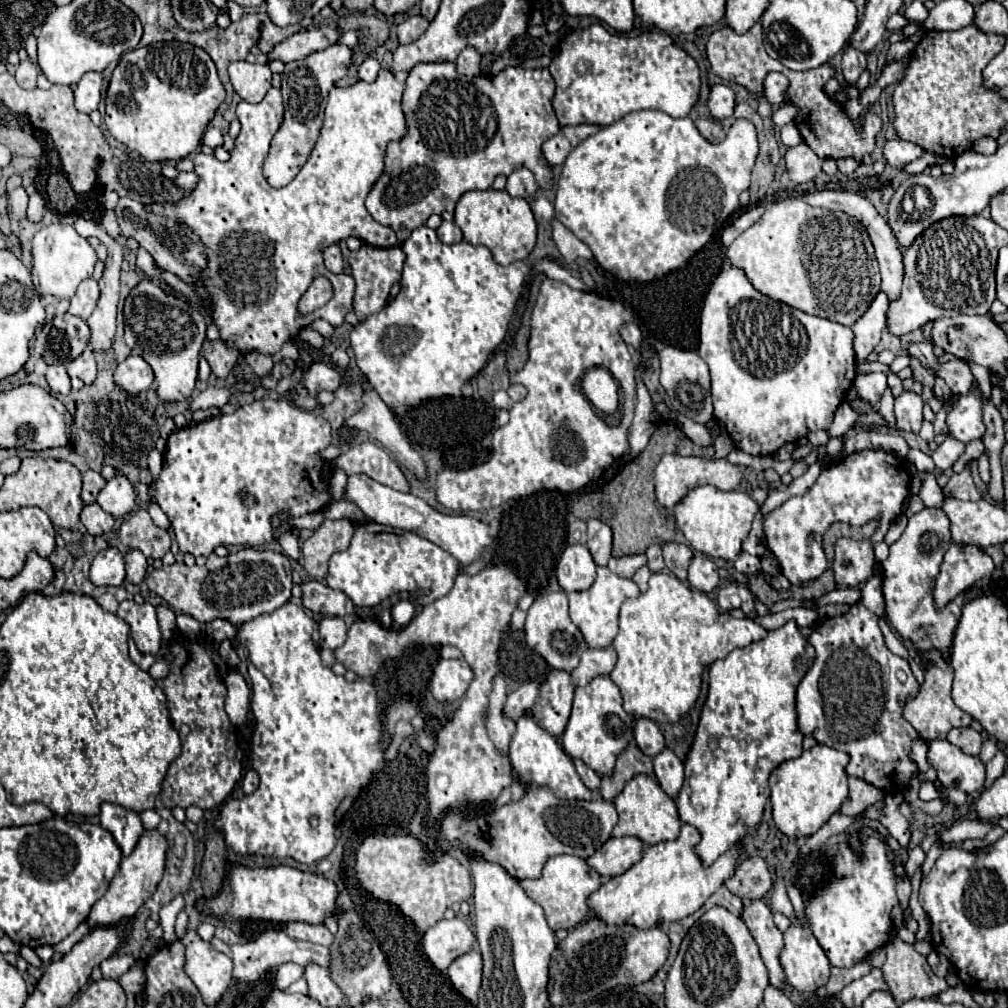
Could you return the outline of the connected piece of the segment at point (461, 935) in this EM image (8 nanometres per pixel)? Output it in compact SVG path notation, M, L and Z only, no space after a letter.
M440 919L422 935L422 951L424 957L444 973L456 957L472 949L474 941L476 937L464 919Z

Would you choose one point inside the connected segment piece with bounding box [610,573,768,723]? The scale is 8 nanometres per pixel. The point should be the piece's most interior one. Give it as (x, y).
(668, 636)

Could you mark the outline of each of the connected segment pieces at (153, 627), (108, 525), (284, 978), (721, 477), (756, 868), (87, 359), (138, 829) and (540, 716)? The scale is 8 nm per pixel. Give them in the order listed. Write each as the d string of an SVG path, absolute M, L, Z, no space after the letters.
M122 601L118 607L118 617L124 619L130 627L130 635L142 653L158 655L162 635L156 619L156 609L150 603Z
M98 503L84 505L80 521L86 527L86 531L90 535L94 535L94 537L96 535L104 535L104 533L108 533L114 527L114 517L110 513L106 513Z
M286 963L281 965L275 976L275 987L280 990L284 990L288 985L296 981L296 979L302 978L302 971L304 967L300 965L294 965L294 963Z
M664 455L660 459L660 463L654 469L654 483L656 483L656 499L662 507L672 509L676 503L680 503L686 493L694 487L700 485L714 485L720 491L732 491L740 485L742 481L742 473L736 465L732 465L726 459L718 459L718 461L708 461L708 459L700 459L700 457L682 457L682 455Z
M762 857L744 859L732 877L724 881L724 885L744 901L762 899L772 887L772 879L768 873L768 865Z
M86 349L80 357L70 361L66 369L68 369L70 377L82 379L86 385L94 383L94 379L96 379L96 359L92 355L92 349Z
M102 803L100 825L112 833L112 837L118 843L124 857L130 855L130 851L138 843L138 835L142 835L142 831L144 831L138 813L128 811L114 803Z
M552 669L548 679L542 683L538 699L532 707L534 721L548 731L552 737L562 737L570 709L572 709L574 685L566 671Z

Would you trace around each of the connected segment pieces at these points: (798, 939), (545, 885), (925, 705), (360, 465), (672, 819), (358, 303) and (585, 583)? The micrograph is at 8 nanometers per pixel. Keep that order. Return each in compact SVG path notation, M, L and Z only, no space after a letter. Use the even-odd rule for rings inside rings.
M794 923L784 931L780 965L784 969L786 983L804 993L824 987L830 977L830 961L812 931Z
M556 855L550 857L542 869L540 879L522 879L520 887L526 891L526 895L536 901L546 915L548 927L552 931L558 929L574 929L584 921L588 915L588 897L602 885L602 877L586 865L584 859L572 857L572 855Z
M930 651L926 653L928 659L932 659L936 663L936 667L928 667L926 669L926 681L920 687L920 693L916 695L916 699L908 701L904 705L904 719L918 731L918 735L924 741L934 741L934 739L946 739L948 731L954 727L970 727L972 717L968 713L964 713L950 695L950 687L954 681L954 671L950 671L950 665L940 657L938 651Z
M374 443L356 445L354 451L348 451L338 457L334 461L334 467L344 469L348 475L366 473L368 477L374 477L376 481L380 481L384 485L392 485L392 489L398 489L404 493L410 491L408 481L406 481L404 473L400 471L396 459Z
M638 775L638 777L630 779L626 783L624 791L614 799L614 805L616 805L616 811L620 817L612 831L614 837L632 835L632 837L638 837L644 845L654 845L654 843L678 837L682 823L678 819L676 803L662 791L662 787L654 779L650 779L646 775Z
M362 245L358 251L352 251L348 257L350 275L356 281L354 289L354 313L358 321L366 321L372 313L378 313L386 303L390 295L390 285L400 279L402 265L404 265L404 253L398 245L394 247L374 247L374 245Z
M584 545L566 547L558 561L556 577L558 577L558 585L566 593L586 591L596 579L596 565L592 561L588 547Z

